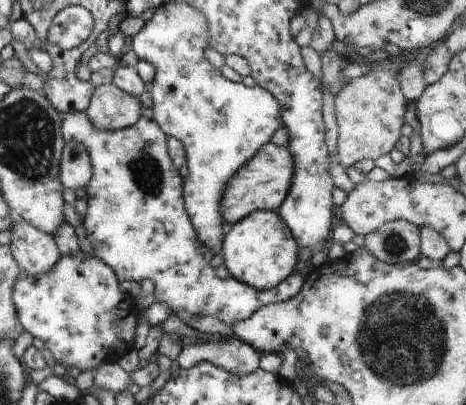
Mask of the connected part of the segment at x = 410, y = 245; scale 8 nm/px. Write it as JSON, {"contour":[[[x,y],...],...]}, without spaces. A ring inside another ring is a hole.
{"contour":[[[406,220],[383,223],[365,235],[364,247],[377,260],[387,264],[417,262],[421,255],[421,233]]]}

